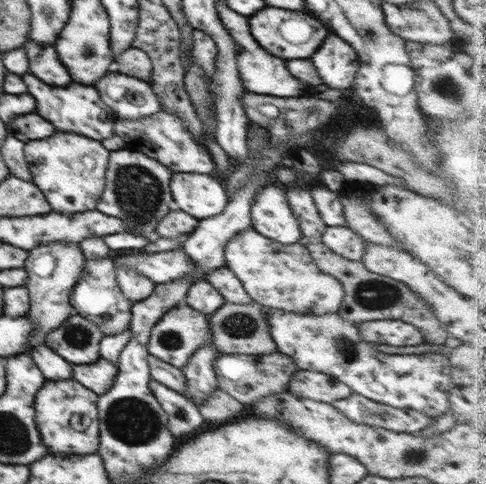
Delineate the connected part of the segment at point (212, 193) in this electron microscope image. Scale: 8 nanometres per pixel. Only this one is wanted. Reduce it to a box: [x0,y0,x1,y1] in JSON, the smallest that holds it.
[169,173,229,222]

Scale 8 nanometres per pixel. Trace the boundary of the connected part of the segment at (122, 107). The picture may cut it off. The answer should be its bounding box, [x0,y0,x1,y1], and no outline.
[95,72,161,119]

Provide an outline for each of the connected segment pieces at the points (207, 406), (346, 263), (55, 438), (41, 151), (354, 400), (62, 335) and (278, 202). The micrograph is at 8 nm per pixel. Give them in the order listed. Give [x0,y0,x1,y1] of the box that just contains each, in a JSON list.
[[198,388,244,426],[306,242,452,344],[35,381,99,454],[24,131,109,210],[332,394,434,433],[45,313,104,365],[251,186,303,245]]

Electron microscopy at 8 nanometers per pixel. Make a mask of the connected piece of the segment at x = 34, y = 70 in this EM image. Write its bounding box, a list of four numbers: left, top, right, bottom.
[22,39,72,86]

